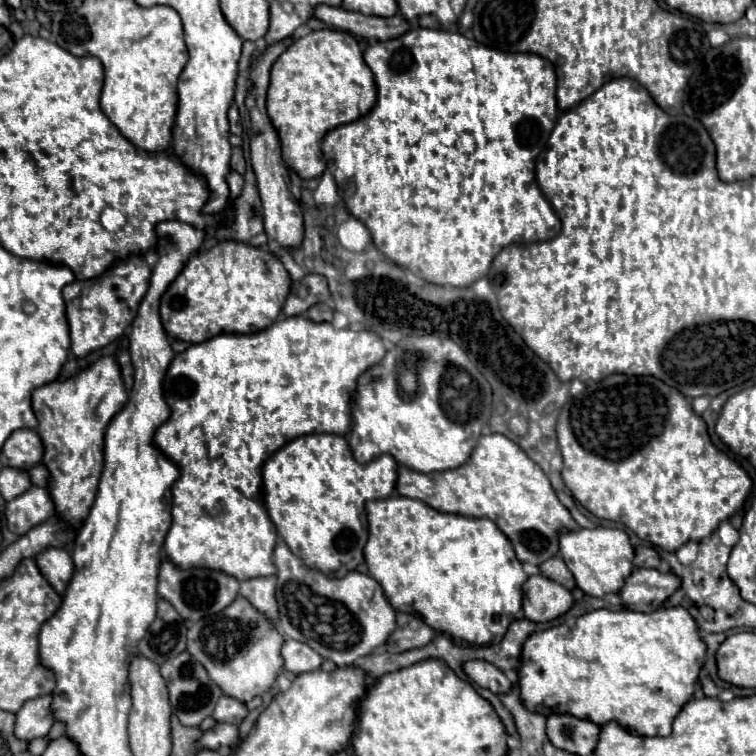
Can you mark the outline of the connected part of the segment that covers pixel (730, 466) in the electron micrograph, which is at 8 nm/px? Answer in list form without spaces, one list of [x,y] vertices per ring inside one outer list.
[[[609,375],[609,377],[601,379],[601,381],[597,381],[595,387],[587,387],[587,391],[583,391],[581,395],[569,399],[569,401],[565,403],[565,407],[561,409],[561,413],[559,413],[559,417],[557,417],[557,441],[559,441],[561,455],[563,455],[563,469],[565,469],[563,481],[567,479],[565,485],[569,487],[569,491],[573,493],[573,497],[575,497],[587,511],[591,511],[595,517],[623,523],[623,525],[629,527],[639,539],[649,541],[649,543],[653,543],[653,545],[657,545],[657,547],[661,547],[663,551],[669,551],[669,553],[677,551],[677,549],[679,549],[683,543],[687,543],[687,541],[701,541],[701,539],[709,537],[709,535],[719,527],[721,521],[729,519],[731,515],[735,515],[735,513],[743,507],[743,503],[745,503],[745,499],[747,499],[747,495],[749,495],[749,491],[751,491],[751,487],[753,487],[749,475],[747,475],[733,459],[729,459],[725,453],[721,453],[721,451],[711,443],[711,439],[709,439],[709,435],[707,435],[707,425],[705,425],[705,421],[691,409],[691,401],[689,401],[683,393],[679,393],[677,389],[665,385],[663,381],[659,381],[659,379],[655,379],[655,377]]]

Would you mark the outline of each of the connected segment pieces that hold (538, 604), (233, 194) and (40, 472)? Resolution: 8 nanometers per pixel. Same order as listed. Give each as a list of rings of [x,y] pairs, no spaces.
[[[531,575],[523,585],[523,611],[529,621],[547,623],[563,613],[567,613],[573,605],[573,597],[569,589],[549,581],[543,575]]]
[[[229,171],[227,175],[227,185],[229,185],[229,199],[237,199],[241,195],[243,189],[243,175],[239,175],[237,171]]]
[[[35,465],[33,469],[29,469],[29,477],[31,477],[33,485],[47,487],[47,469],[43,465]]]

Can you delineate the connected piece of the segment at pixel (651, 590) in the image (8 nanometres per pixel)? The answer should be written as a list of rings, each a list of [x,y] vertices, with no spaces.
[[[633,569],[619,591],[619,597],[629,611],[653,611],[667,601],[681,585],[681,579],[673,573],[661,573],[657,569]]]

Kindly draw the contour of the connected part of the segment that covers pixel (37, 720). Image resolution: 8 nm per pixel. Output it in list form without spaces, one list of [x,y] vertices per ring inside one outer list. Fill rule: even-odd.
[[[37,697],[27,701],[15,713],[15,737],[21,741],[33,741],[37,737],[45,737],[53,725],[51,715],[51,697]]]

